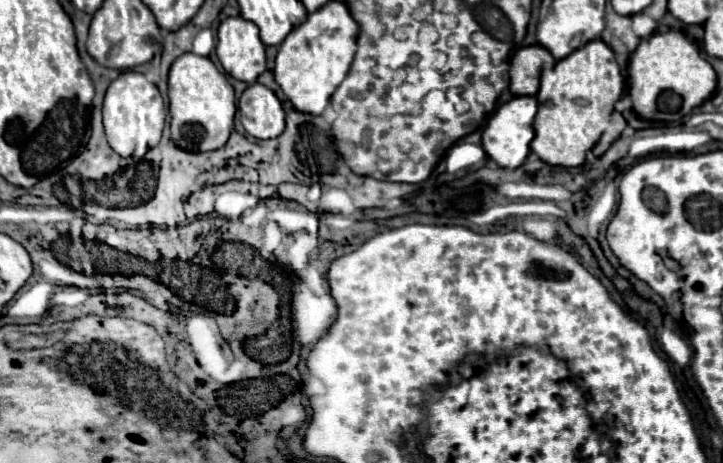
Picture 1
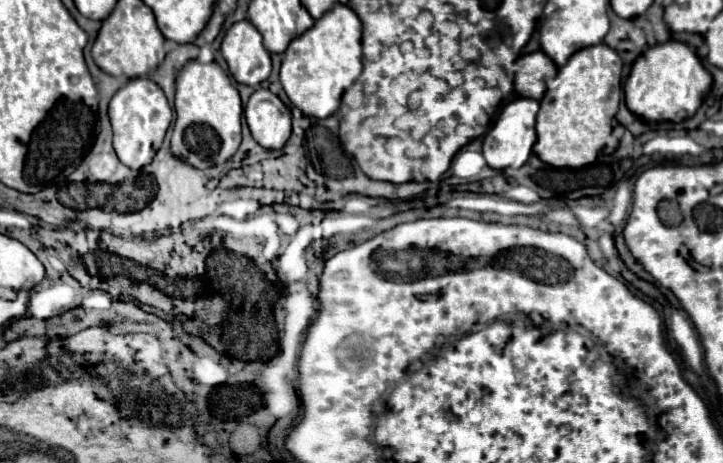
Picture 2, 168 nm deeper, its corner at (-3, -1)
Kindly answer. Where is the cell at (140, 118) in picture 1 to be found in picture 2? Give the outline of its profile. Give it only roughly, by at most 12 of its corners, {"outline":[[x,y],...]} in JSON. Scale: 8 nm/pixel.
{"outline":[[149,77],[109,103],[113,149],[141,169],[159,151],[173,111]]}

